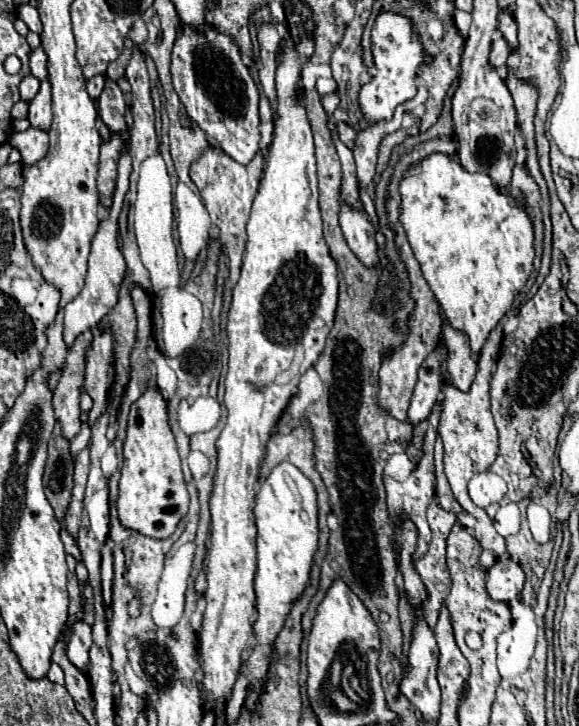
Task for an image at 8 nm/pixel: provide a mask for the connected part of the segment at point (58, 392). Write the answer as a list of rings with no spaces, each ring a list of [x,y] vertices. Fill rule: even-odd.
[[[86,332],[76,340],[72,350],[66,356],[66,368],[58,380],[58,386],[52,396],[54,406],[54,418],[62,428],[62,436],[66,440],[74,440],[80,432],[80,386],[82,386],[82,374],[84,374],[84,358],[86,350],[90,346],[94,332]]]

